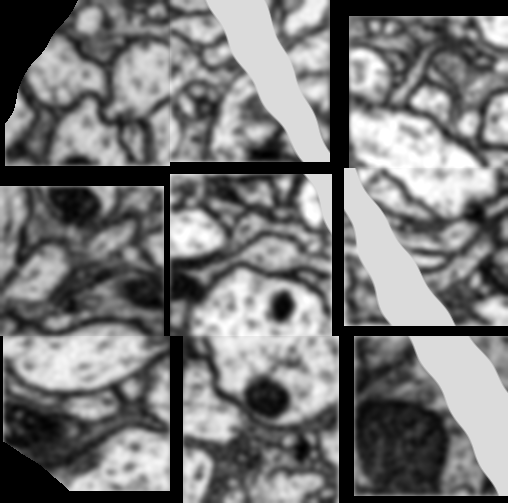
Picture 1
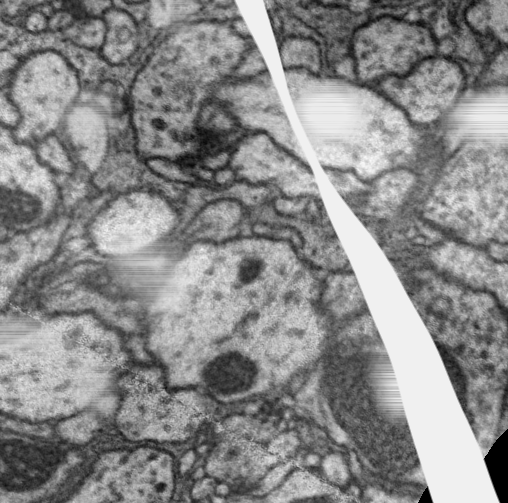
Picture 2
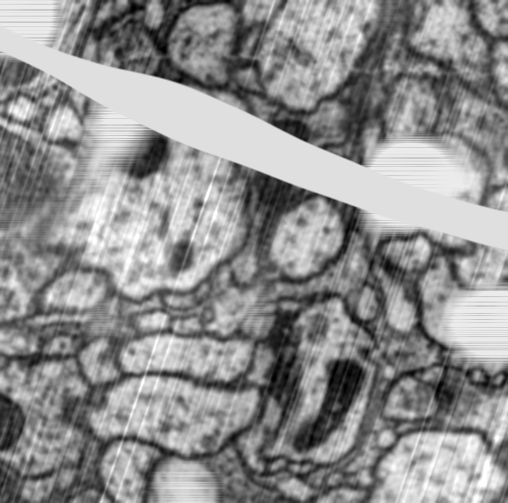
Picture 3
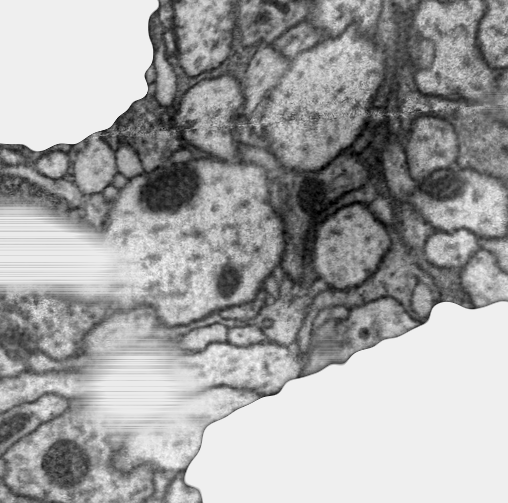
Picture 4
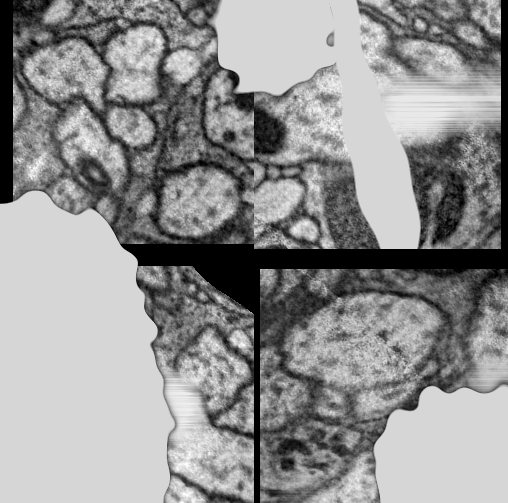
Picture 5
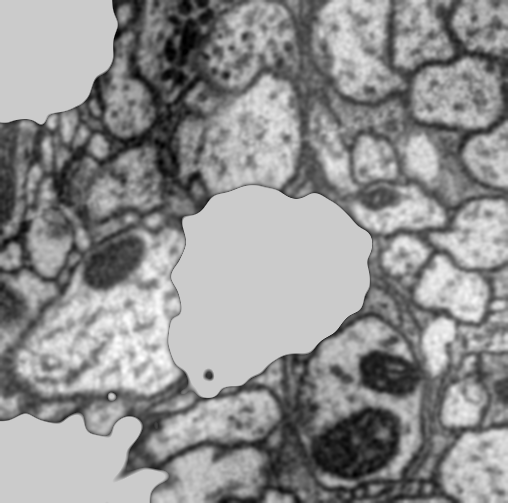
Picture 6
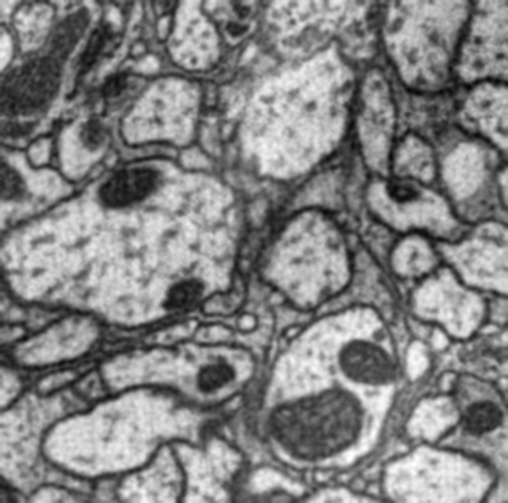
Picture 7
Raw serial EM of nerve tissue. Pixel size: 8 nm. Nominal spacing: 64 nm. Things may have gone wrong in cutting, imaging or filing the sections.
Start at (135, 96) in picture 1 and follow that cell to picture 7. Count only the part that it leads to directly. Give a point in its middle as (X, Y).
(441, 299)

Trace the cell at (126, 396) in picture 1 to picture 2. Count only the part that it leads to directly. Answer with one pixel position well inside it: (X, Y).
(105, 406)

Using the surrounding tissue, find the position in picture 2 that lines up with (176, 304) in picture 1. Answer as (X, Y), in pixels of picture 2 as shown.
(121, 302)

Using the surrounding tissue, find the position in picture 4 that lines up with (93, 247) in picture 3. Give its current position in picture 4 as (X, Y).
(142, 279)

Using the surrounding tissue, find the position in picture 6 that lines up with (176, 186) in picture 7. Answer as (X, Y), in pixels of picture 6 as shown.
(152, 254)

